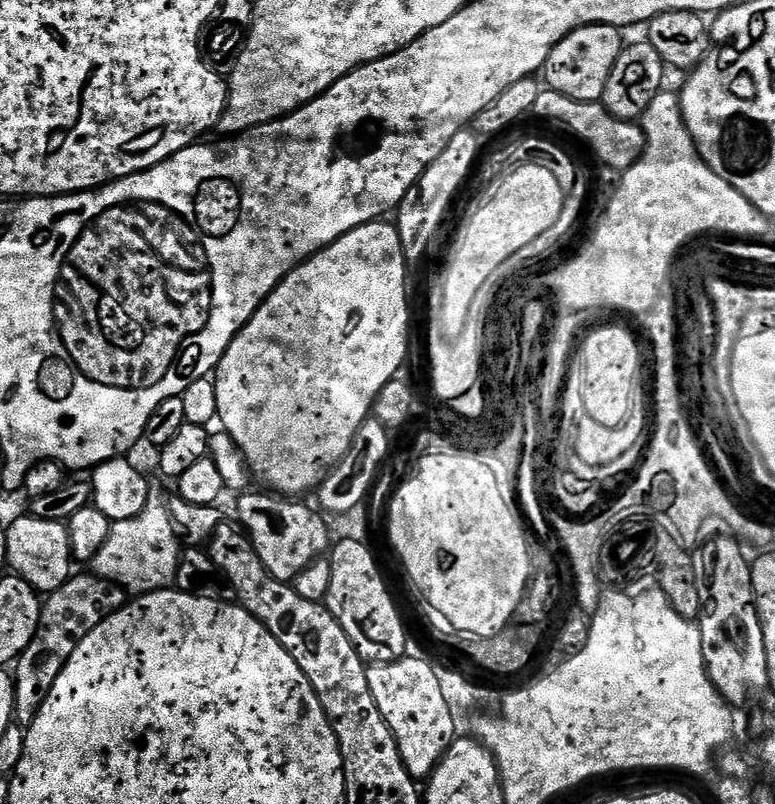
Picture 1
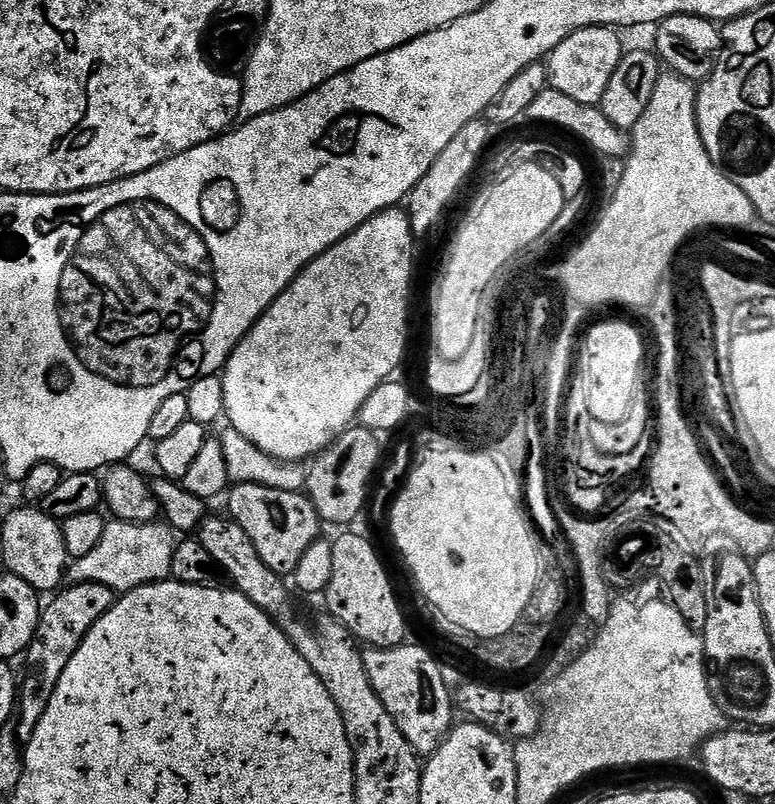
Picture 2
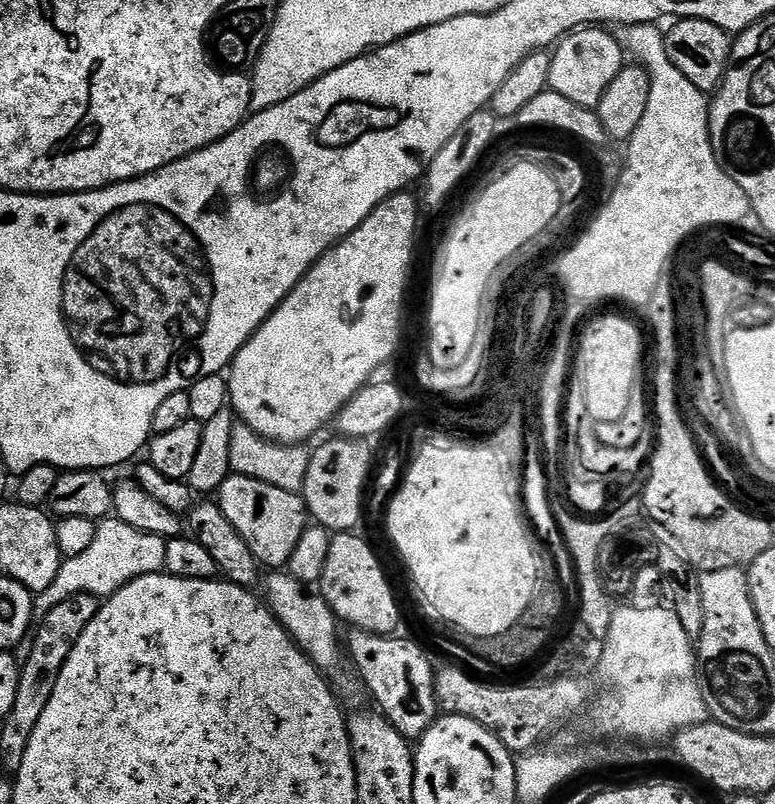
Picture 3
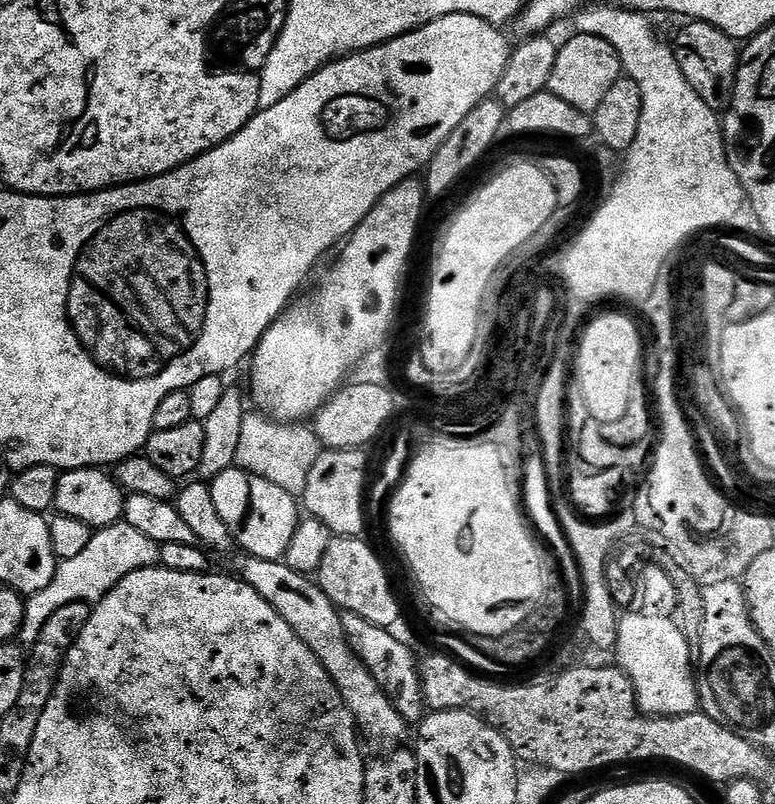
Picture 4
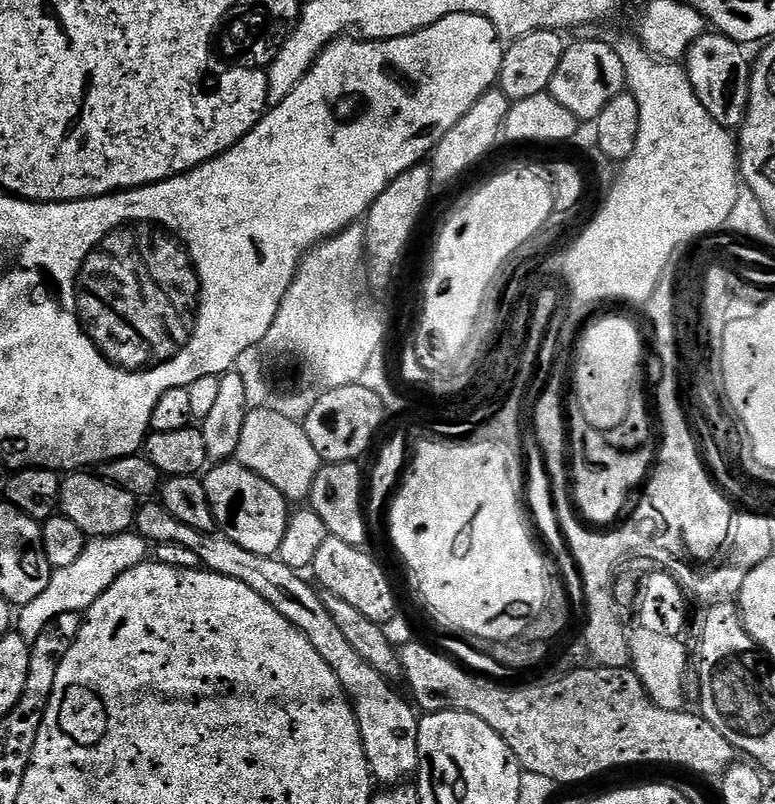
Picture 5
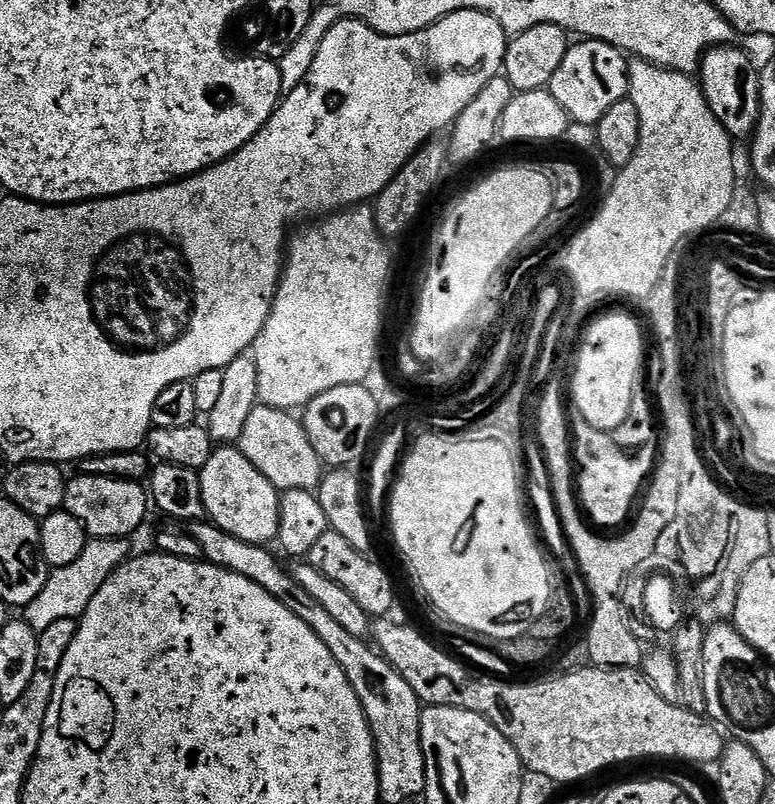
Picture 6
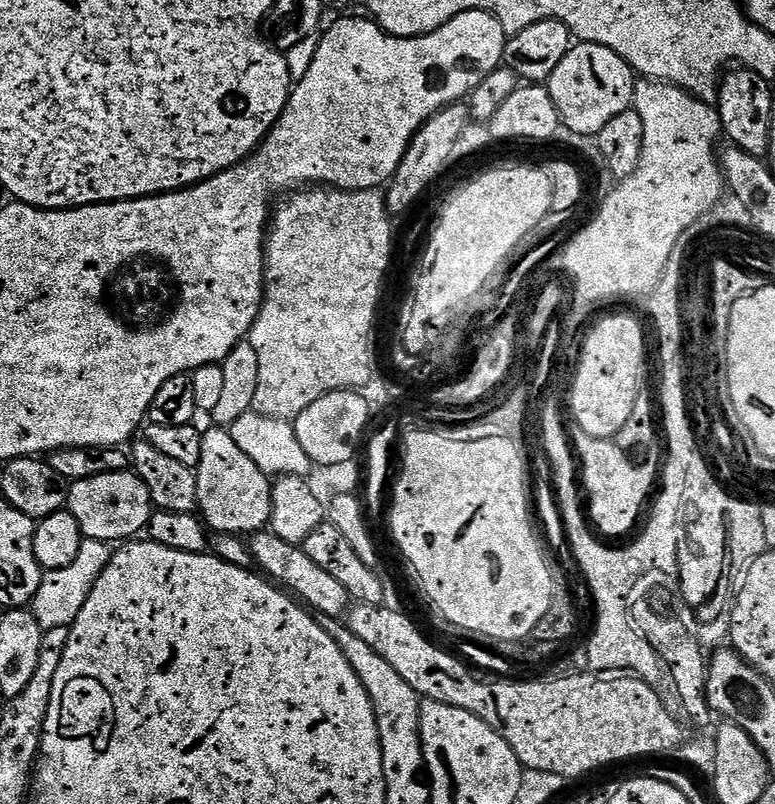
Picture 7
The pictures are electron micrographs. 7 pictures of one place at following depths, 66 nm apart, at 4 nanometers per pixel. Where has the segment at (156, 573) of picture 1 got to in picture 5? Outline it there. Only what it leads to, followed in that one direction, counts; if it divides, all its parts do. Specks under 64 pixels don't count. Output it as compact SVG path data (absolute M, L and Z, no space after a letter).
M135 530L89 539L81 556L72 565L55 569L50 578L50 586L46 586L46 590L42 590L34 602L19 609L14 620L15 631L31 642L38 638L38 634L42 634L42 630L46 630L50 622L54 622L54 618L58 618L58 614L87 613L88 608L94 606L94 602L98 602L98 598L106 594L110 586L114 586L117 578L126 574L126 570L134 570L134 566L145 563L149 556L149 541Z

